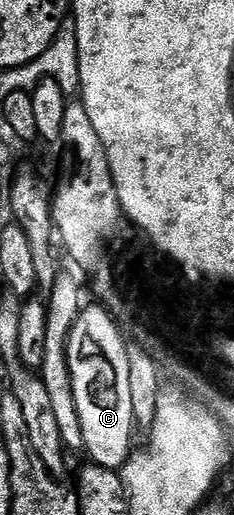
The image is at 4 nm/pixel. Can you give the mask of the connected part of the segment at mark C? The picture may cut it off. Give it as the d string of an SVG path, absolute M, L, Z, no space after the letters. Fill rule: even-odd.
M89 306L83 307L78 316L78 320L74 324L74 328L70 332L69 345L66 350L67 362L69 362L71 372L71 384L72 394L75 398L76 410L79 412L80 426L83 430L83 442L85 444L85 455L90 455L89 459L93 463L104 466L105 468L113 468L115 470L121 469L122 465L126 463L126 459L130 457L132 451L132 445L130 445L130 439L134 436L134 416L136 416L136 410L132 406L131 395L131 383L129 382L129 364L128 364L128 350L126 349L127 337L122 337L122 332L118 329L120 326L119 321L114 318L102 306L95 306L96 308L89 308Z

